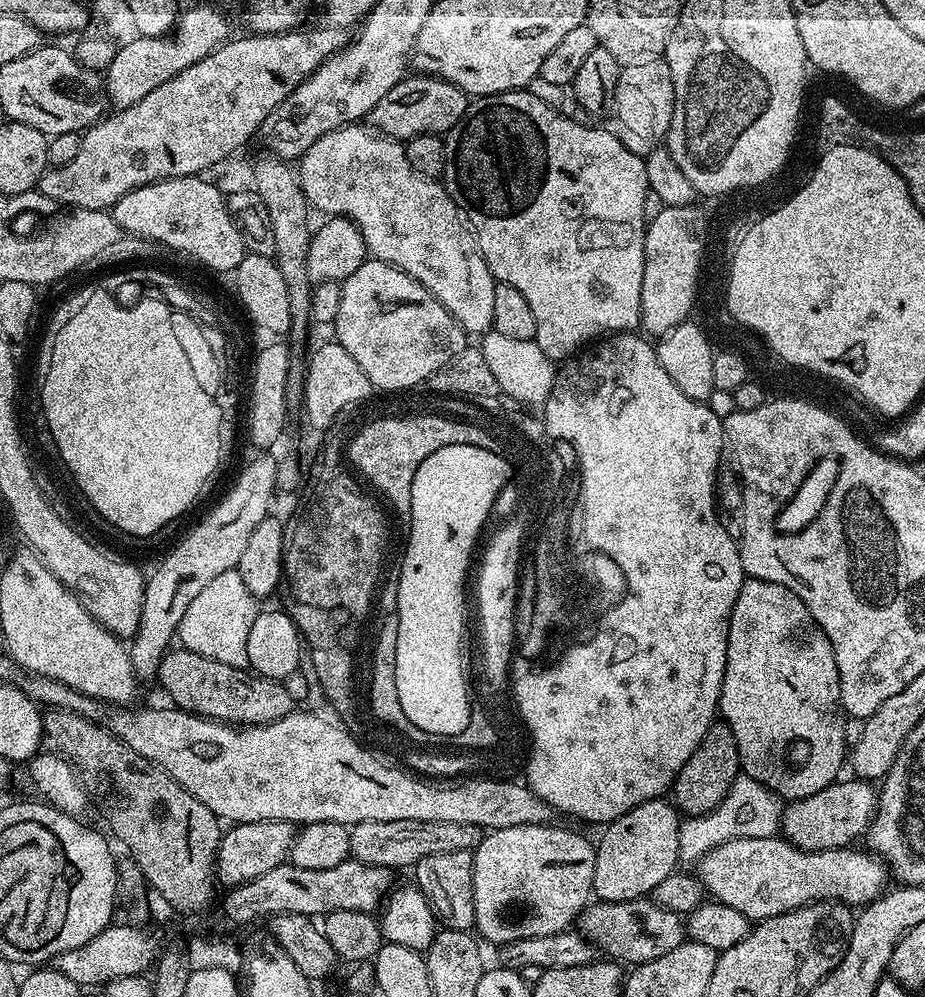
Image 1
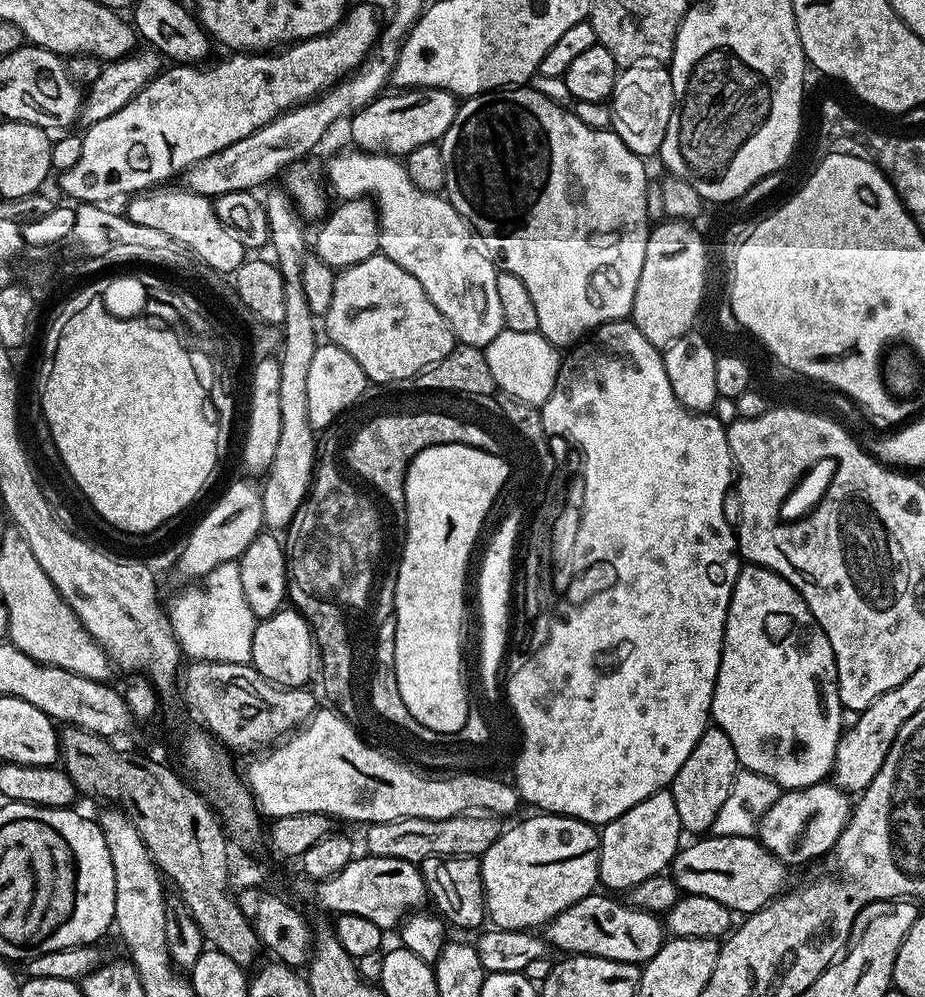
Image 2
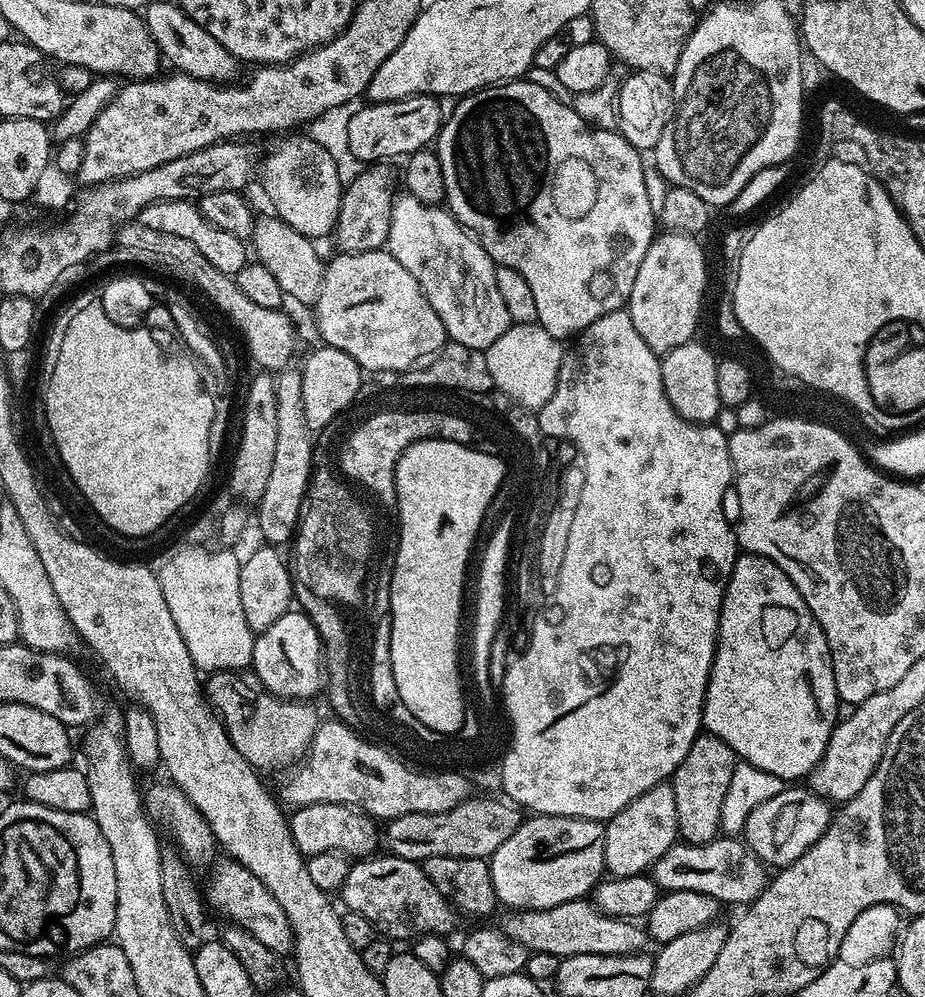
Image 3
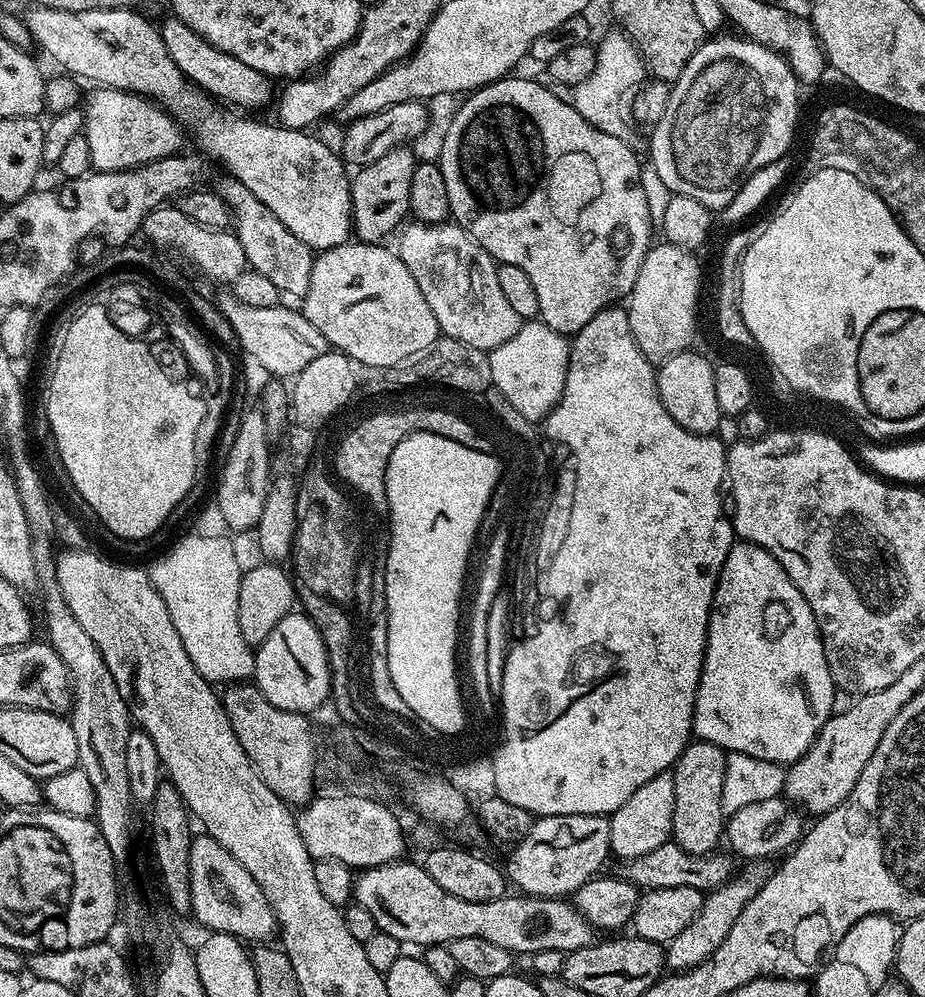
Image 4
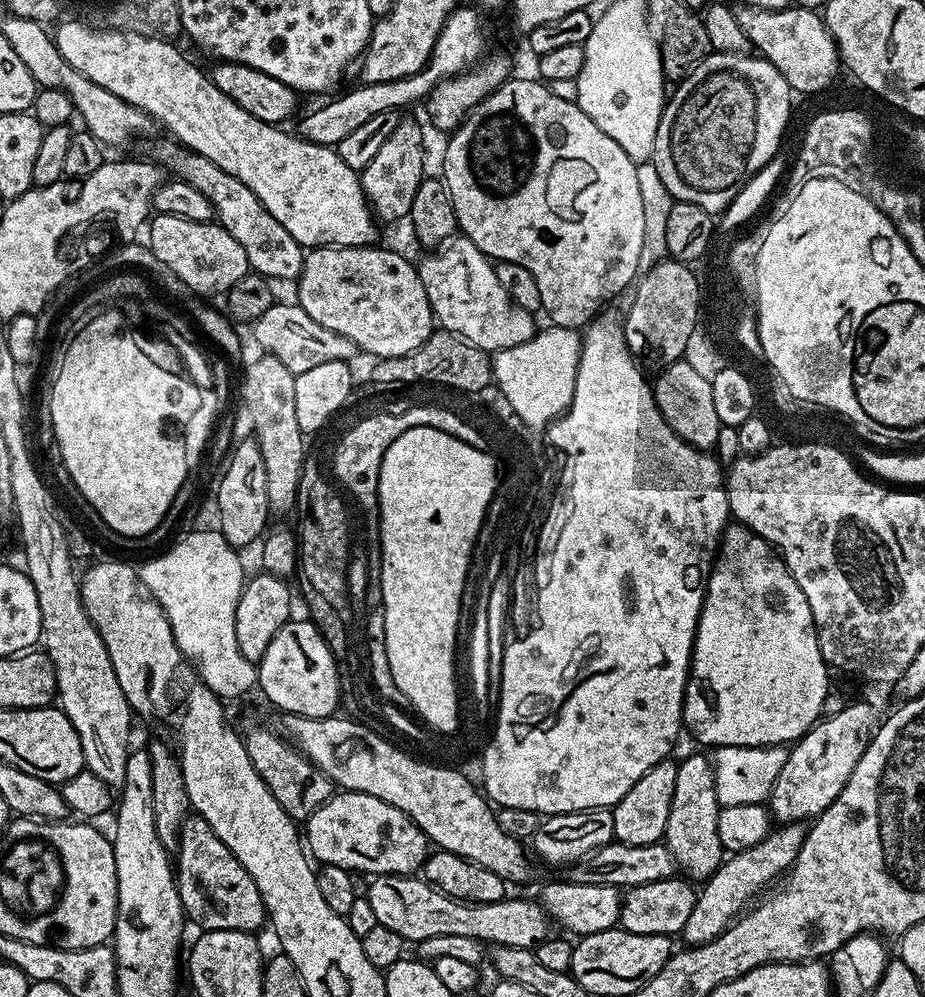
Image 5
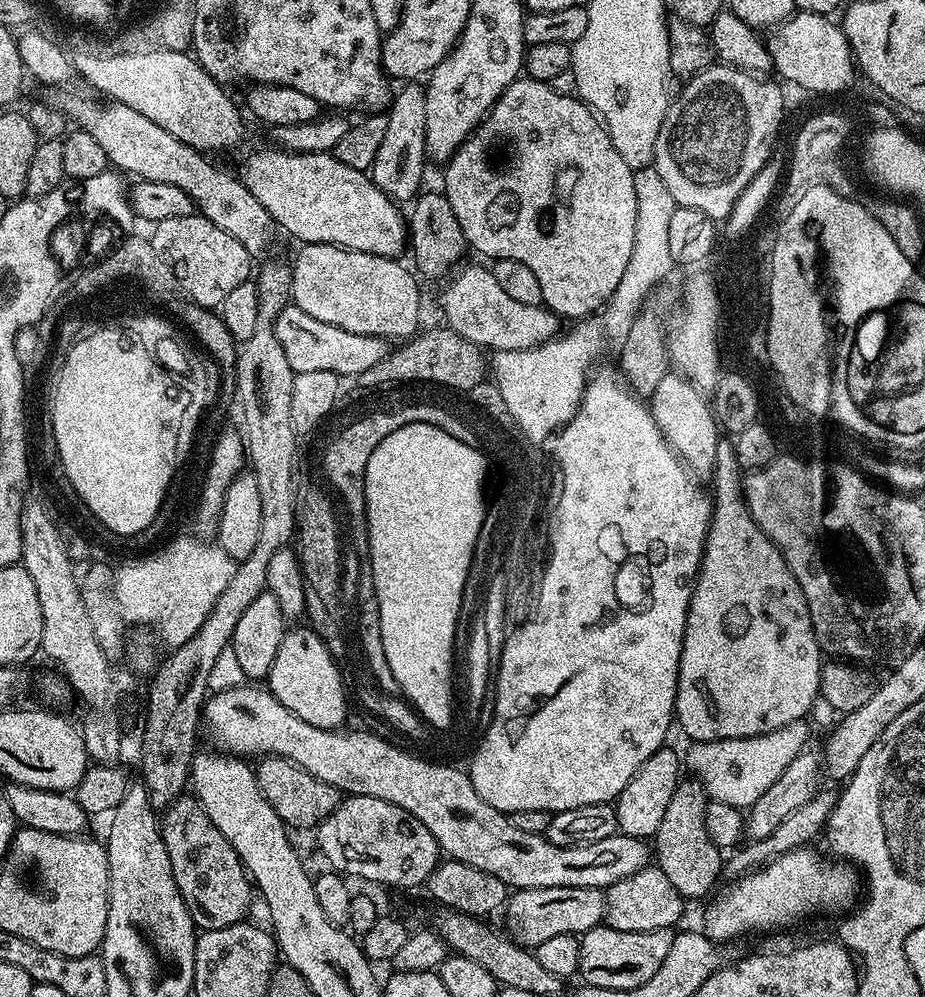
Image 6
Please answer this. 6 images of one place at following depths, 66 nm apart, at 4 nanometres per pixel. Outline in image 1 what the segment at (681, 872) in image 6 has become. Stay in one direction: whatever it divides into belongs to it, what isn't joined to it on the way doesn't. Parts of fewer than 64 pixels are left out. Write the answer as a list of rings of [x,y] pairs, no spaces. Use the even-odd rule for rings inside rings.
[[[723,722],[709,723],[706,734],[700,737],[698,746],[684,760],[676,774],[676,782],[671,785],[671,795],[674,803],[685,817],[706,816],[721,804],[722,798],[730,790],[730,786],[741,775],[740,755],[738,746],[734,742],[734,730]]]

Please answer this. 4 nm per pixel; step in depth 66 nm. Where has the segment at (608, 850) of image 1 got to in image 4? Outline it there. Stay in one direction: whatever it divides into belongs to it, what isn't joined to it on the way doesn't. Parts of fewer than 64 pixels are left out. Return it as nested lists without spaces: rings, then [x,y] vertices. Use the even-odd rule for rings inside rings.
[[[662,770],[657,776],[652,776],[650,782],[642,782],[629,792],[628,797],[611,813],[610,826],[611,855],[617,856],[620,862],[627,862],[634,858],[642,858],[642,854],[650,854],[650,850],[658,850],[658,846],[672,840],[672,823],[674,822],[674,778],[671,771]]]

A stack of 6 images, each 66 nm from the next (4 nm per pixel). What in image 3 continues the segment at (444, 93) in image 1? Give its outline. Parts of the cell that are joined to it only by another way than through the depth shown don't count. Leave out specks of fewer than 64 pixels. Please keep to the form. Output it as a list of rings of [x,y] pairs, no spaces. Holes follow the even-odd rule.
[[[411,96],[394,102],[371,102],[350,119],[347,127],[348,156],[361,160],[361,165],[371,166],[377,162],[392,162],[395,156],[407,158],[414,152],[427,148],[440,135],[446,119],[445,109],[440,109],[441,101],[435,96]]]

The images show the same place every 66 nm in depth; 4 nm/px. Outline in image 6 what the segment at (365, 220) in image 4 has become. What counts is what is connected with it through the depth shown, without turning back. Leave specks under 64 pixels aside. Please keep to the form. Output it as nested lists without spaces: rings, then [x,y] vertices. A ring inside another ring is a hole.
[[[408,82],[397,87],[386,108],[386,134],[382,137],[382,146],[374,154],[370,169],[370,179],[391,200],[397,202],[415,201],[421,191],[424,180],[424,160],[428,156],[426,146],[426,94],[425,85],[420,82]]]

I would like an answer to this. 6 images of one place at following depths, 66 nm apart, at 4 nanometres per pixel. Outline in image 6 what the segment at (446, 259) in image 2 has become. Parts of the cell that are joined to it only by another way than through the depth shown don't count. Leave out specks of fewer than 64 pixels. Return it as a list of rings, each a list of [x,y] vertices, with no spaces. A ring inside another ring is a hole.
[[[491,267],[463,268],[447,281],[449,284],[440,296],[443,323],[462,334],[462,338],[474,342],[481,350],[492,348],[491,351],[497,353],[533,348],[557,335],[555,312],[543,306],[522,306],[522,302],[514,302],[514,298],[508,297],[502,286],[498,286]]]

